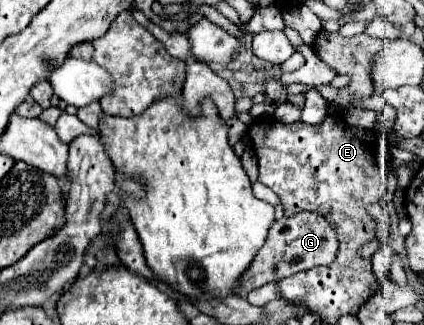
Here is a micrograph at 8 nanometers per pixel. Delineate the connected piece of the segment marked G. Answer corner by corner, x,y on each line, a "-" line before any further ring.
301,212
297,216
283,216
281,220
275,220
275,224
269,228
269,236
267,236
263,248
257,252
257,256
253,258
249,268
239,278
237,292
241,296
245,296
251,290
261,288
269,282
279,282
297,272
329,264
329,262
333,262
335,254
337,254
337,236
321,214

